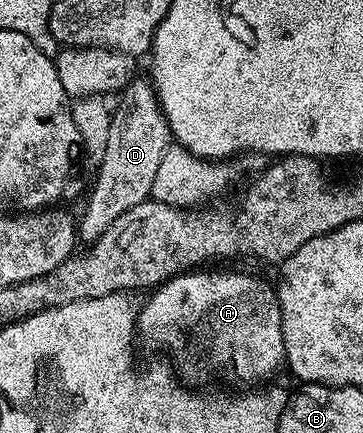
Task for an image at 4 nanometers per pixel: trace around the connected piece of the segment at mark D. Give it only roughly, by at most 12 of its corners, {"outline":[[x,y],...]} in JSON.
{"outline":[[136,80],[112,108],[81,241],[152,195],[170,147],[156,89]]}

